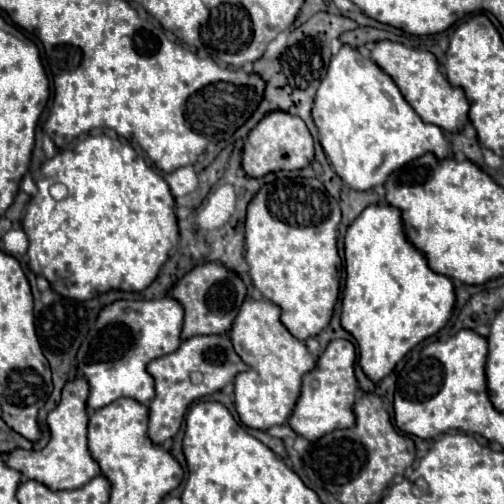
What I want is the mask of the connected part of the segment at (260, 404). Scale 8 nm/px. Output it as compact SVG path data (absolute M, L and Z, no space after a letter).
M246 298L230 332L238 356L250 366L250 370L240 372L234 380L234 404L242 424L254 430L286 424L300 396L302 376L316 368L314 356L304 342L288 332L280 322L280 314L282 310L268 300Z

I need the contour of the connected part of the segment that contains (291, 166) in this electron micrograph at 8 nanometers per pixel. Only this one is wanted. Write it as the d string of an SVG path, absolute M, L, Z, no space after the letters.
M280 110L266 114L258 122L258 126L248 134L242 152L242 168L252 178L260 178L268 172L278 170L300 170L306 168L312 160L314 160L314 140L306 124L298 116Z

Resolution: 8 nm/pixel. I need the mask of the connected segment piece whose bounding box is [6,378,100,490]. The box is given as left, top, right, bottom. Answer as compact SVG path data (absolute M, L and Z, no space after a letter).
M86 378L70 380L62 390L60 404L48 414L50 442L42 450L14 450L6 464L26 478L38 480L52 490L76 490L100 474L98 462L88 450L88 382Z

